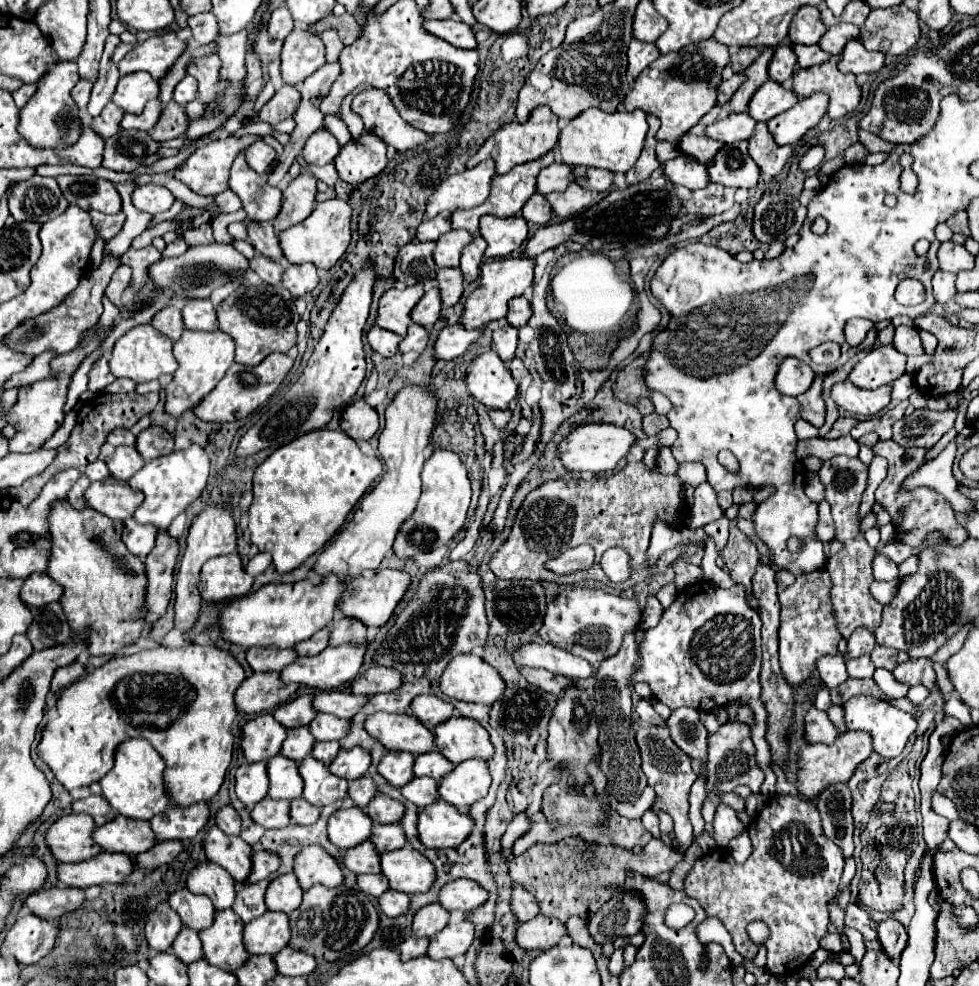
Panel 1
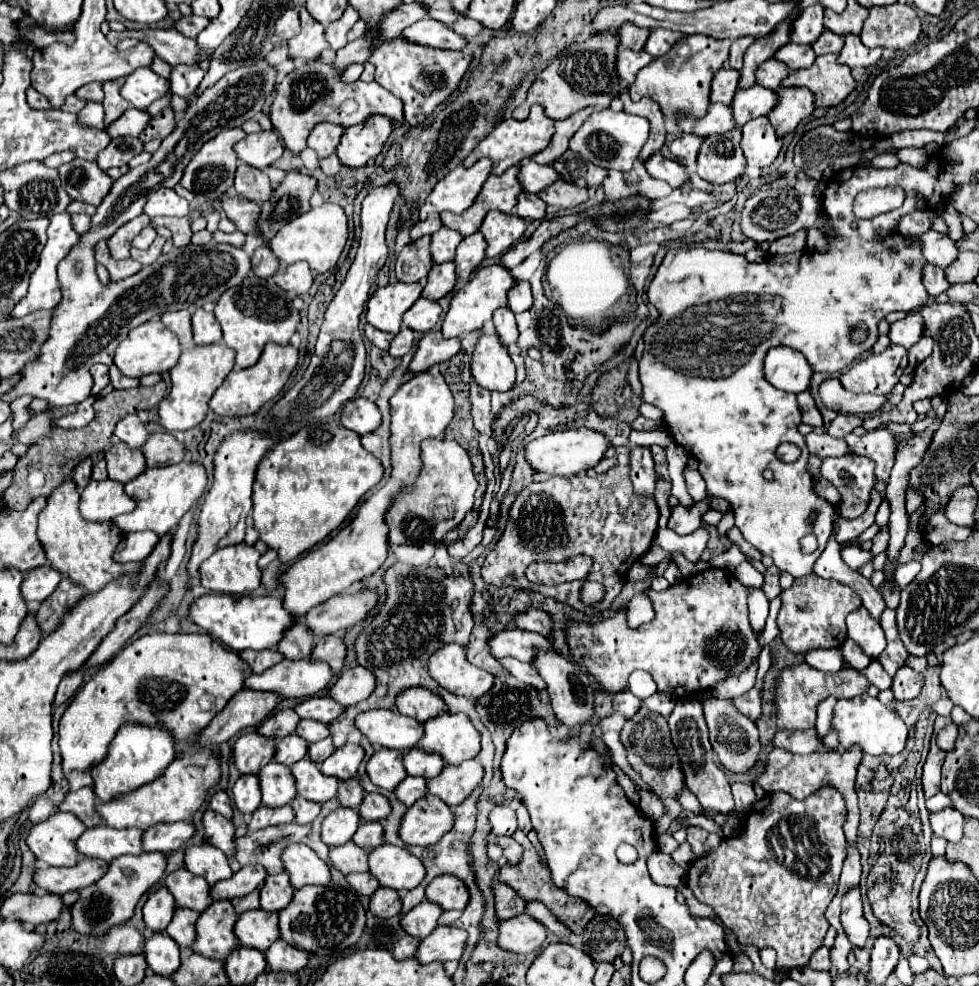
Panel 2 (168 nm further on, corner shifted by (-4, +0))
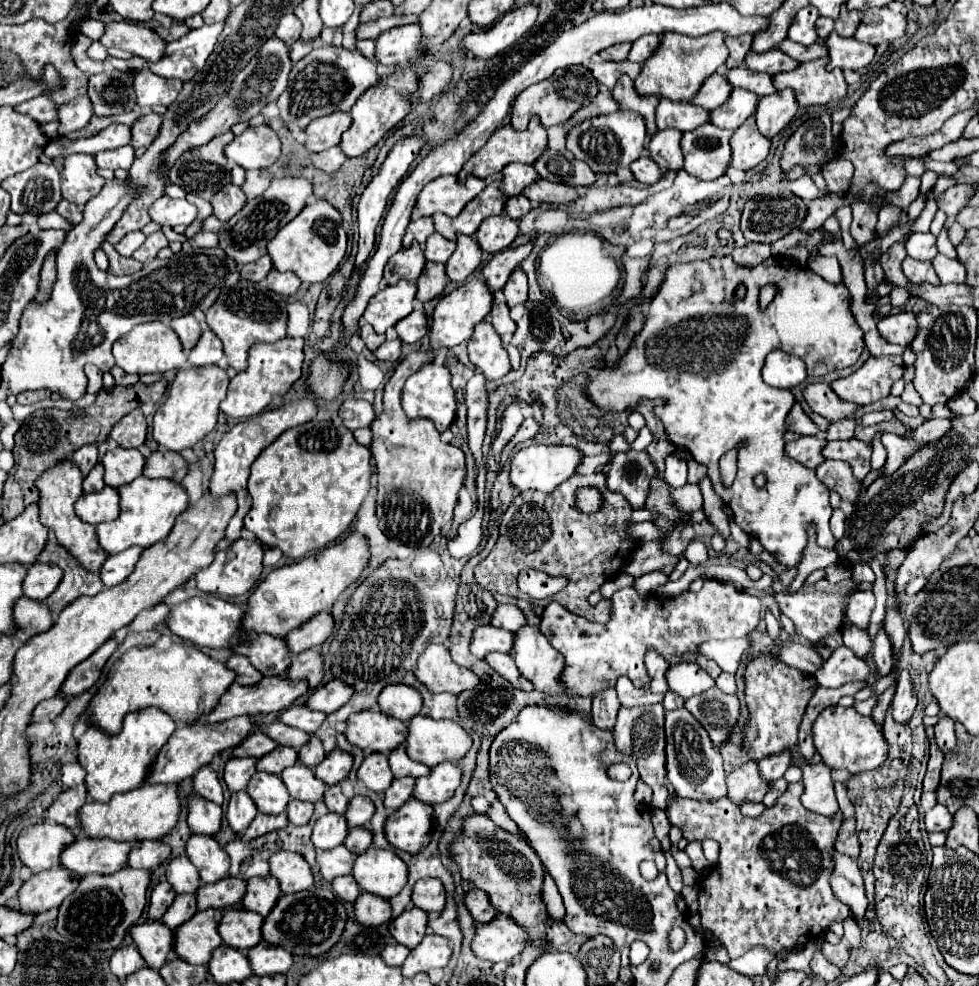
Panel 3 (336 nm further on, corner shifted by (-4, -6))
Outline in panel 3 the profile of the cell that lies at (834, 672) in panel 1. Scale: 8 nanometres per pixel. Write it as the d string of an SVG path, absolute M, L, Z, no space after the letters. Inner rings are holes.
M779 641L777 645L779 645L779 651L777 651L779 661L783 661L785 665L795 667L803 673L813 675L823 663L821 655L811 645L801 645L801 643L793 643L793 641Z

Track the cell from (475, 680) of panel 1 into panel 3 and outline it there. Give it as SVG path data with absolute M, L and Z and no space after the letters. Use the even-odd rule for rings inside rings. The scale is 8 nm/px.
M435 643L429 645L429 647L421 653L421 657L417 659L415 677L417 677L429 691L433 691L433 693L443 693L443 691L447 691L447 693L453 693L453 695L459 695L459 693L465 691L465 689L473 689L473 687L479 683L479 677L477 677L471 669L465 669L465 667L457 665L457 663L451 659L451 655L449 655L449 651L447 651L445 645L435 645Z

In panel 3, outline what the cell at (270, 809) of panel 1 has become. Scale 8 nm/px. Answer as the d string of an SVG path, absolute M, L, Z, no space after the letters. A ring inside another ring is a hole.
M259 813L253 821L251 821L251 825L245 829L245 833L243 833L243 841L251 841L251 839L255 839L255 837L259 837L259 835L265 835L265 833L269 833L269 831L277 831L277 829L283 829L283 827L287 827L287 815L285 813L281 813L281 815L263 815L263 813Z

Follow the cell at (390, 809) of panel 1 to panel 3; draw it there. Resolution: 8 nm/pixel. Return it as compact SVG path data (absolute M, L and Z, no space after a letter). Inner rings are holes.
M355 795L355 797L349 801L345 819L347 819L349 827L363 827L363 825L369 823L369 819L373 817L373 813L375 813L373 801L371 801L369 797Z

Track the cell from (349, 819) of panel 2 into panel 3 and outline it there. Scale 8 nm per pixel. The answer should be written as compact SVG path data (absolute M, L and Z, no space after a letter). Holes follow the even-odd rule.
M327 813L315 821L311 841L315 849L325 851L341 845L341 841L347 837L347 821L343 815L337 813Z

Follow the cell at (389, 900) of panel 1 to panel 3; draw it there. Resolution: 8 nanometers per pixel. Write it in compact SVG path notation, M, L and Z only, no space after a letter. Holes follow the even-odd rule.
M361 893L353 903L353 919L365 927L375 927L391 919L391 905L383 897Z

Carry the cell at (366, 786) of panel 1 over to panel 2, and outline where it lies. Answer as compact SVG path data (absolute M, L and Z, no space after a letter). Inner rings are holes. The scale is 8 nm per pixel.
M357 777L339 783L339 803L343 807L351 807L351 809L359 811L363 795L365 795L365 791L363 791L363 787L361 787L361 783L359 783Z

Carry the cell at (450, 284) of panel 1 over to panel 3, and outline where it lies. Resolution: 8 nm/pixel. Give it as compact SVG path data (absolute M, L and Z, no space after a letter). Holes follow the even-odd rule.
M427 261L421 277L417 279L417 299L429 301L443 293L445 289L445 265Z

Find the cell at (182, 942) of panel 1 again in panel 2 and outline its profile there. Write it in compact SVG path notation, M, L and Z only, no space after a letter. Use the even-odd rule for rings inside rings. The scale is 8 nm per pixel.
M175 909L173 921L167 927L167 933L171 939L177 941L177 945L181 949L191 949L193 947L193 939L195 939L195 923L199 919L199 913L193 909Z

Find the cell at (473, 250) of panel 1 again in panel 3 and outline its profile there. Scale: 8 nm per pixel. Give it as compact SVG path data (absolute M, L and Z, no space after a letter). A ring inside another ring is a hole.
M457 235L457 249L445 263L445 273L451 281L465 281L481 263L481 249L473 235Z

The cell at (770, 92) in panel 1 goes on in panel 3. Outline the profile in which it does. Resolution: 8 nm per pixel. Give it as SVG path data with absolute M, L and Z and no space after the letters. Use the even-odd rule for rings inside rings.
M733 89L725 105L709 111L709 119L721 129L737 129L747 117L755 113L757 99L759 97L755 93L749 93L745 89Z

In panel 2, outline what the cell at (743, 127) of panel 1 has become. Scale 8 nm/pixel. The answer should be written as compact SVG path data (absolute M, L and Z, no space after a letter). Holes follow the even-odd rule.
M713 103L703 119L699 119L699 121L683 119L683 121L679 121L679 127L683 129L683 133L693 133L693 135L705 137L705 135L713 135L713 133L733 131L733 129L737 129L737 123L733 123L733 111L729 105Z

